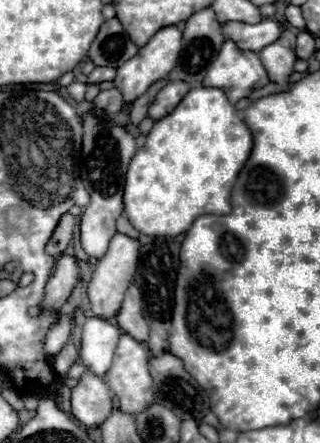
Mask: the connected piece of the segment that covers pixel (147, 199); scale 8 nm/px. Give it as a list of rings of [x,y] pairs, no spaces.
[[[193,88],[187,96],[177,104],[177,108],[157,120],[147,134],[145,146],[133,156],[129,170],[127,170],[127,184],[125,184],[125,214],[129,222],[147,236],[163,236],[175,238],[187,232],[197,216],[203,214],[229,214],[231,204],[231,188],[237,178],[237,172],[243,168],[249,152],[253,148],[253,136],[247,124],[237,116],[235,106],[229,102],[221,88]]]

